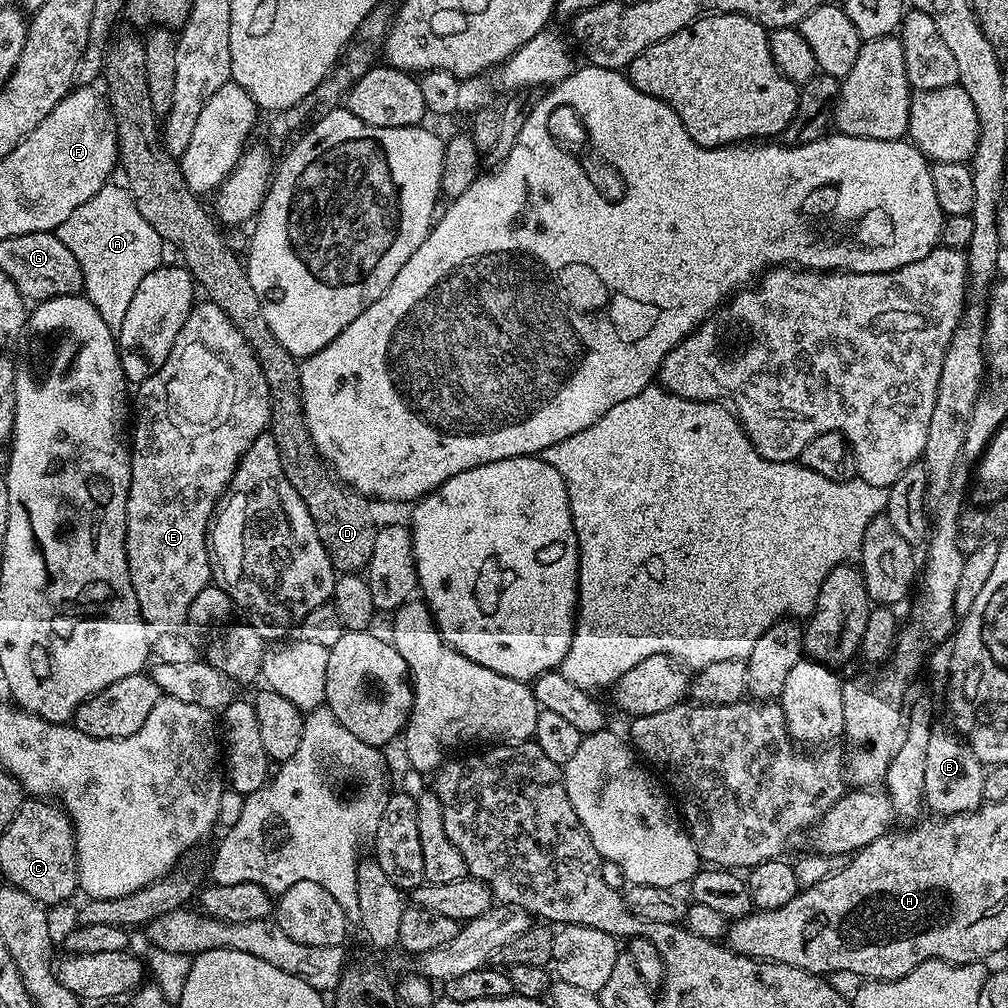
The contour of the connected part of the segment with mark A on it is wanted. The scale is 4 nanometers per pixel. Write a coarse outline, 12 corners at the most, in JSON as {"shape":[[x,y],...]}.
{"shape":[[105,185],[56,233],[116,334],[164,241]]}

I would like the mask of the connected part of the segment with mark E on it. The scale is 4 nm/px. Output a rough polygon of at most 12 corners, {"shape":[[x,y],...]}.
{"shape":[[197,303],[134,392],[124,545],[144,623],[213,583],[210,525],[271,396]]}

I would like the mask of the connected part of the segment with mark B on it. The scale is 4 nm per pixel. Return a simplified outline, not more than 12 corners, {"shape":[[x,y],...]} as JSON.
{"shape":[[933,727],[924,803],[940,818],[985,803],[985,765]]}

